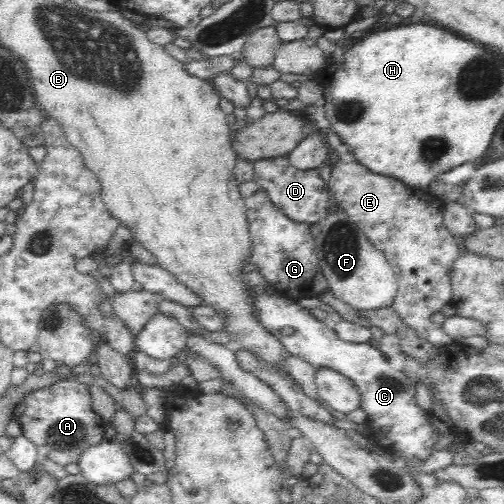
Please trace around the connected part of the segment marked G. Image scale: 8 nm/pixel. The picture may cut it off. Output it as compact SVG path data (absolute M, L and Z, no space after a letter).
M258 190L245 200L245 210L253 244L249 268L258 270L276 291L290 300L319 297L328 291L328 283L319 269L315 238L311 237L310 225L290 220L275 207L264 190Z

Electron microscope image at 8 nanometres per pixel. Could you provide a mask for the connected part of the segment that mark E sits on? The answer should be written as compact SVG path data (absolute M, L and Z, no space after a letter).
M340 160L332 165L331 177L327 185L331 201L339 203L349 219L368 237L376 249L380 249L384 253L388 264L391 264L395 270L397 293L391 307L400 315L404 325L412 328L420 339L432 344L437 349L454 342L442 332L440 324L430 321L430 316L434 312L440 312L450 302L452 264L462 252L454 240L454 235L442 225L443 205L436 206L430 202L430 206L428 206L426 202L417 198L415 187L409 187L392 177L370 172L364 165L356 161L344 163Z

